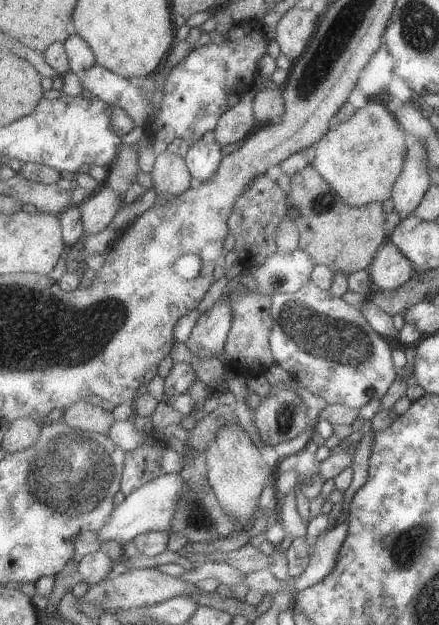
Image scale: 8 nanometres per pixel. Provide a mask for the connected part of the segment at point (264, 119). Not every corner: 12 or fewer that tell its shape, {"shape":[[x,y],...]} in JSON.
{"shape":[[263,88],[253,98],[256,123],[279,124],[282,88]]}

